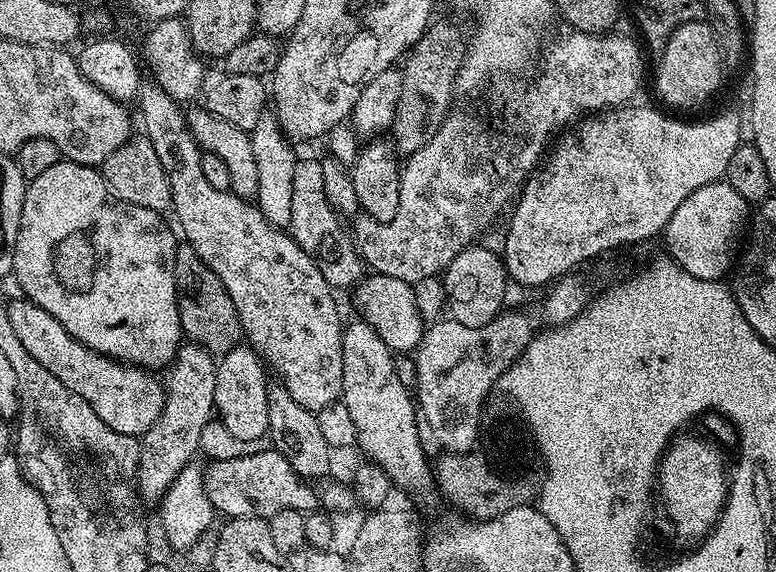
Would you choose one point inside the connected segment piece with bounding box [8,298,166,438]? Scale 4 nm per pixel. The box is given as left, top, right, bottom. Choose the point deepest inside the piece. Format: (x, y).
(126, 396)

